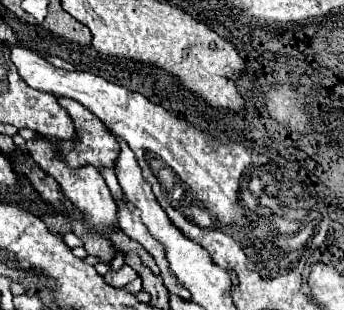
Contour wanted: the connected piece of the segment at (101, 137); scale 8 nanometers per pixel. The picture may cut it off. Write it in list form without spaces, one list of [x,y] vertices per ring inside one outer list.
[[[61,97],[59,105],[67,109],[77,131],[73,141],[59,142],[61,159],[71,169],[85,165],[93,165],[95,169],[113,169],[113,161],[117,161],[117,137],[77,101]]]

